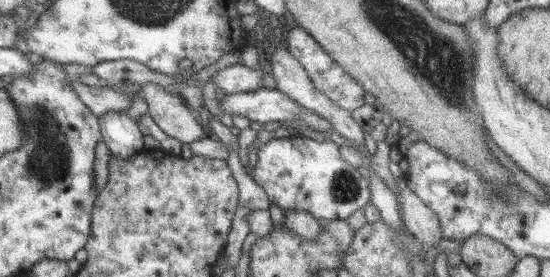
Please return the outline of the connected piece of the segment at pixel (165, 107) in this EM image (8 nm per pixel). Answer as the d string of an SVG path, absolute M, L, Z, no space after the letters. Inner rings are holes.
M147 82L143 85L142 97L149 116L167 136L182 144L189 144L208 135L190 114L181 96L166 92L153 82Z

